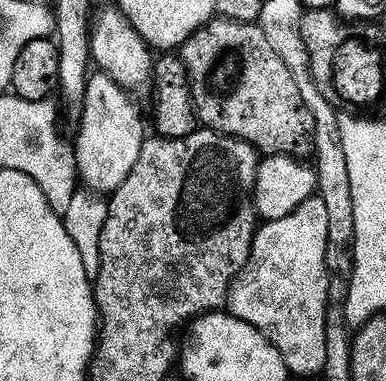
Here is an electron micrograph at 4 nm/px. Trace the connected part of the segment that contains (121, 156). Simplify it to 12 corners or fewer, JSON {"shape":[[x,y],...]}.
{"shape":[[86,79],[73,159],[79,181],[110,194],[146,138],[129,93]]}

